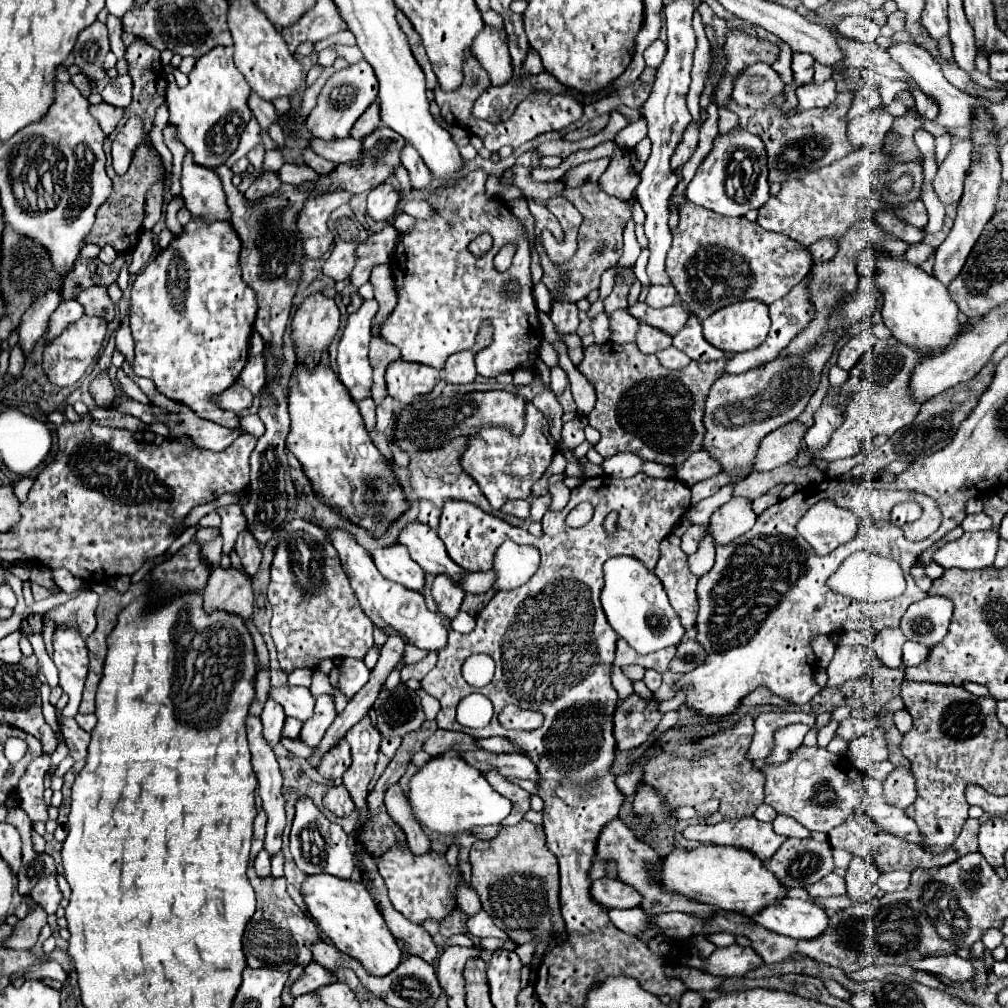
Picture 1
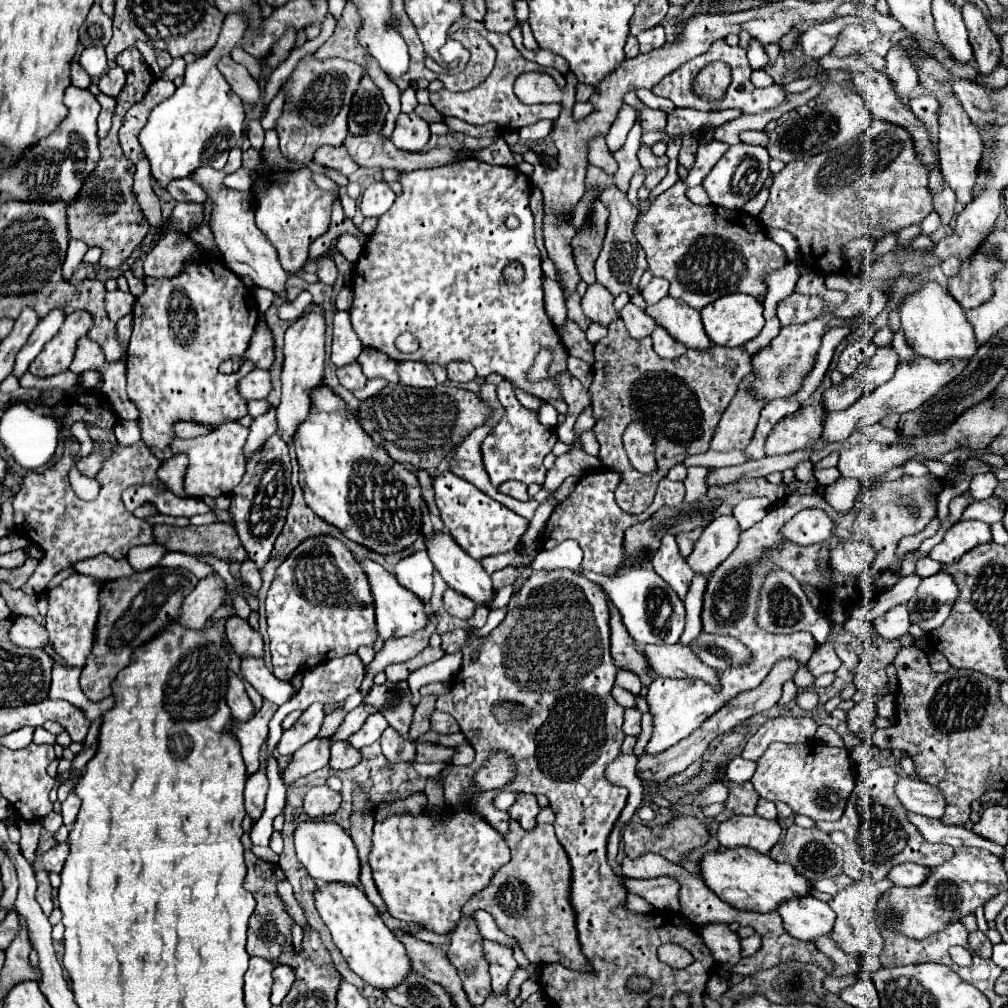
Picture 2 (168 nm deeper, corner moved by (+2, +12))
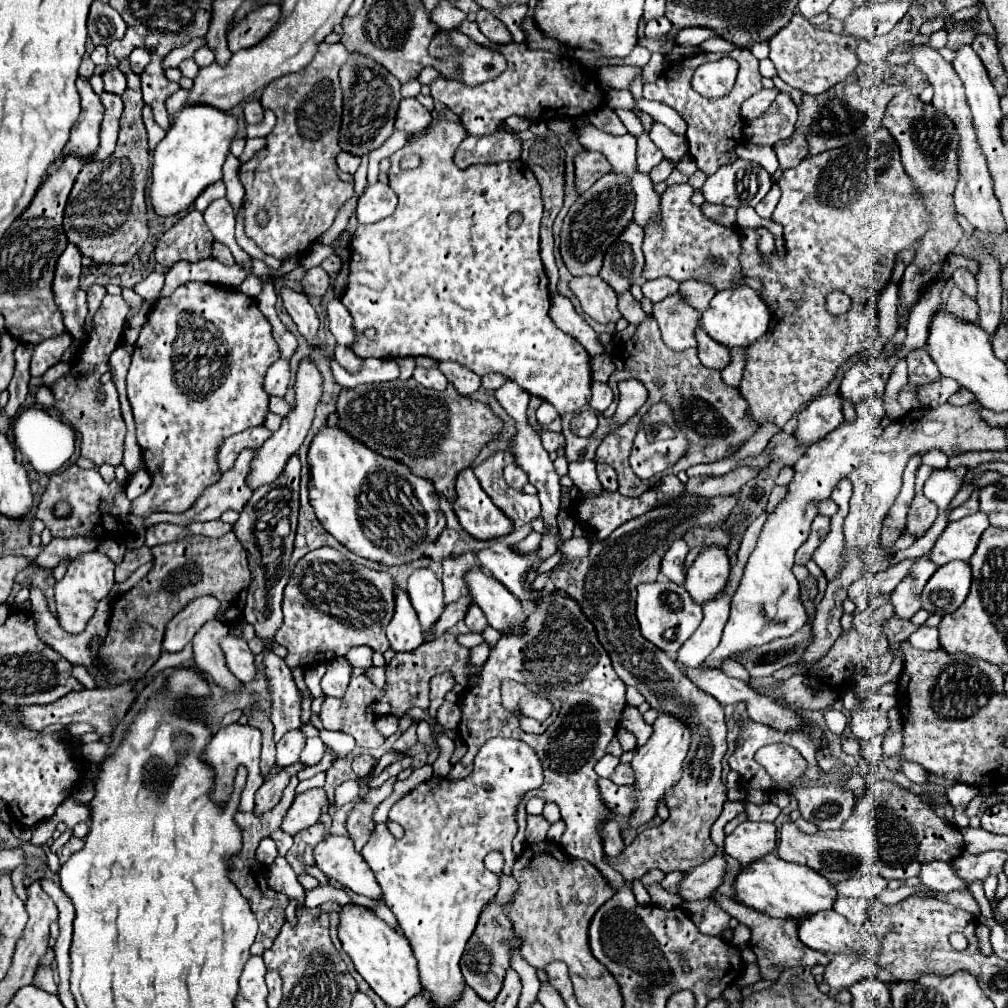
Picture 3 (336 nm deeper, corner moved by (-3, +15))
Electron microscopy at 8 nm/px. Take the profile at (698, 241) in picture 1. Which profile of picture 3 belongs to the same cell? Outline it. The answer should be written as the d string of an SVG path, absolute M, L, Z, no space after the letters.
M690 184L668 186L666 192L660 194L660 218L656 222L648 222L644 226L644 256L646 268L644 278L660 278L670 276L676 282L698 280L704 284L712 284L716 292L742 286L746 276L742 276L742 242L738 226L722 226L710 218L706 218L700 206L692 204L694 188Z

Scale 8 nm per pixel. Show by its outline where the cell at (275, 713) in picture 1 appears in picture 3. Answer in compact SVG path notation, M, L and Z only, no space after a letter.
M228 724L228 726L222 726L212 742L210 742L210 748L204 750L202 754L202 760L212 764L214 766L214 772L216 772L216 792L214 792L214 800L226 800L226 796L230 794L232 790L232 780L234 780L234 774L236 774L236 768L240 764L244 764L248 768L248 782L246 782L246 788L242 790L242 798L240 798L240 812L252 812L254 810L254 794L256 790L262 786L262 776L260 776L260 744L262 744L262 732L258 732L258 728L250 728L248 724Z

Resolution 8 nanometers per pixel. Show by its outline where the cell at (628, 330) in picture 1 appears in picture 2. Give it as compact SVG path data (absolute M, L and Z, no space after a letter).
M593 283L587 287L587 293L581 299L581 309L593 323L609 325L617 321L617 311L613 307L613 295L599 283Z

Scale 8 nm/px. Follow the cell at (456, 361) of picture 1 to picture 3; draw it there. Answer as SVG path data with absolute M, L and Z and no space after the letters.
M440 362L440 370L462 396L468 396L480 388L480 376L456 362Z

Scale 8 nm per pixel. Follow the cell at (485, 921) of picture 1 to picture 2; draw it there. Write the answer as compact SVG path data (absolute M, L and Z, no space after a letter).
M487 939L483 941L483 951L485 951L485 959L489 959L489 973L493 979L493 993L501 995L507 991L507 985L517 969L517 961L513 959L513 951L509 951L509 947L497 947L497 943L487 943Z

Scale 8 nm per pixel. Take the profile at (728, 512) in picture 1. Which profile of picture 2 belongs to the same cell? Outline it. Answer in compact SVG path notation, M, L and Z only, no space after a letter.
M733 515L717 517L709 523L701 537L693 545L693 553L687 557L689 567L703 577L711 577L711 573L729 557L729 553L737 547L739 541L739 525Z

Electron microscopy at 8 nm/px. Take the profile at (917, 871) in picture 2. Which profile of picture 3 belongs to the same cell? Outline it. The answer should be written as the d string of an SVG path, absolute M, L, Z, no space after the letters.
M948 862L922 864L918 878L920 878L922 886L936 890L936 892L954 892L954 890L964 888L964 882L954 874L954 870L950 868Z

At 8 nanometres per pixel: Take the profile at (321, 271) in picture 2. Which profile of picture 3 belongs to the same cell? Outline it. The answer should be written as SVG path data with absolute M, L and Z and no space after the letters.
M316 266L316 268L310 268L302 280L302 292L308 294L308 296L324 296L326 290L330 288L332 284L332 278L330 274L322 268L322 266Z

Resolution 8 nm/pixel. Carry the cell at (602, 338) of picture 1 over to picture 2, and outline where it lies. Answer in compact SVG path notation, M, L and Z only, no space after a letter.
M591 323L589 329L587 329L587 341L589 341L589 343L597 343L597 341L601 341L605 335L607 335L607 327L603 327L603 325Z

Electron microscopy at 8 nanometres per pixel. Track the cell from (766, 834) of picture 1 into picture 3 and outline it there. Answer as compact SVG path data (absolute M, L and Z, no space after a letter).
M742 822L732 834L726 836L726 854L740 864L750 864L776 848L776 826L772 822Z

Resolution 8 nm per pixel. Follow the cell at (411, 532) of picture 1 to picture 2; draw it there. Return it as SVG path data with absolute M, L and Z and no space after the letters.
M433 533L433 537L427 537L425 543L427 543L429 559L433 559L435 569L441 573L441 577L445 579L445 583L451 589L455 589L457 593L469 597L473 603L477 603L481 607L491 607L491 603L495 599L495 589L493 589L491 577L485 573L485 569L481 567L479 561L475 561L465 551L461 551L461 547L457 547L453 537L449 537L445 533Z

